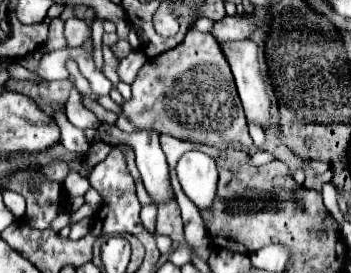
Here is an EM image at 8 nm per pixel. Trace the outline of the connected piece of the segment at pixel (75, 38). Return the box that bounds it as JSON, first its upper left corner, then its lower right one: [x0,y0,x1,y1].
[64,17,88,47]

